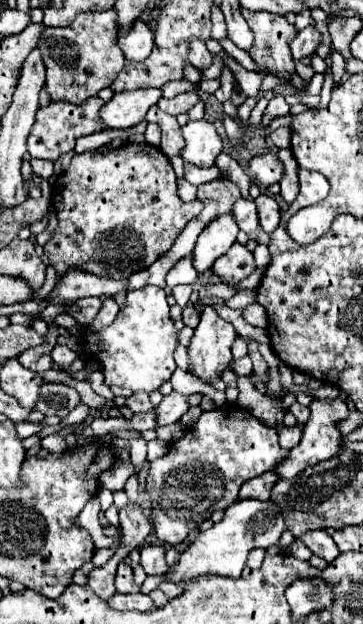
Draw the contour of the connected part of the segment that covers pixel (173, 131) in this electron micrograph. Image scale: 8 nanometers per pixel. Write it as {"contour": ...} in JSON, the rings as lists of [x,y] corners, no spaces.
{"contour":[[[153,106],[153,110],[149,110],[145,120],[159,124],[159,128],[163,132],[161,146],[159,146],[161,152],[167,158],[179,156],[183,150],[183,136],[181,136],[181,126],[177,124],[177,120],[171,114],[161,114],[161,110],[157,110],[157,106]]]}

